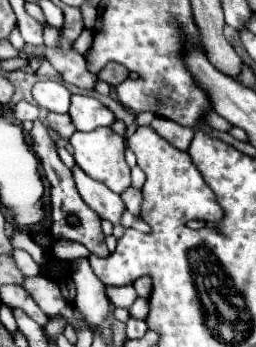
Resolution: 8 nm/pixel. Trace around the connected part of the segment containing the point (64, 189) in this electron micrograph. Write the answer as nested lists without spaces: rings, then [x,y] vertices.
[[[40,120],[34,122],[34,128],[30,132],[32,138],[32,150],[36,154],[36,158],[40,160],[42,168],[44,168],[44,176],[50,182],[50,202],[52,202],[52,236],[54,238],[68,238],[68,240],[76,240],[80,244],[84,244],[92,254],[96,256],[108,256],[108,248],[104,242],[104,234],[102,234],[102,218],[80,198],[76,186],[74,186],[74,178],[70,168],[64,166],[64,162],[58,158],[56,154],[56,144],[50,138],[50,130],[46,124],[42,124]]]

